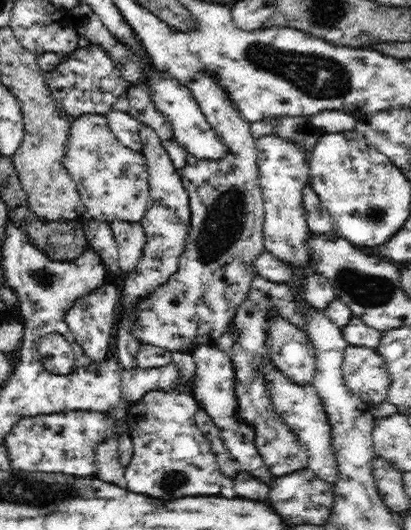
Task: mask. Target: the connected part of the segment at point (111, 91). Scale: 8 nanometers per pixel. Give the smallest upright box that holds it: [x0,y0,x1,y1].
[45,44,131,121]

